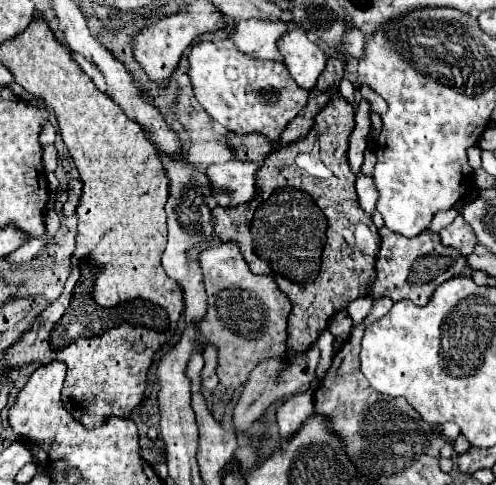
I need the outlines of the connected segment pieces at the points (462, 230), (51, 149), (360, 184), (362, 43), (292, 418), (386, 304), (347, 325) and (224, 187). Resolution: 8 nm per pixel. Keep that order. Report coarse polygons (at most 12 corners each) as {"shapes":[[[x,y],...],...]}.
{"shapes":[[[458,215],[440,231],[446,247],[468,255],[476,245],[472,227]],[[44,147],[42,161],[46,171],[56,171],[60,165],[58,149]],[[358,175],[358,203],[366,213],[374,213],[376,187],[372,177]],[[356,29],[348,31],[344,51],[360,59],[364,57],[366,37]],[[310,389],[292,395],[276,415],[280,435],[292,437],[314,411]],[[384,297],[374,301],[374,311],[365,320],[366,326],[384,317],[393,301]],[[338,311],[328,325],[336,339],[346,339],[352,329],[348,311]],[[258,163],[210,165],[206,177],[220,207],[254,197]]]}

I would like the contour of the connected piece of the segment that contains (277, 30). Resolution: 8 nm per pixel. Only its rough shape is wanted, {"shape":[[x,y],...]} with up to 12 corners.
{"shape":[[284,21],[234,23],[232,43],[252,59],[282,61]]}

